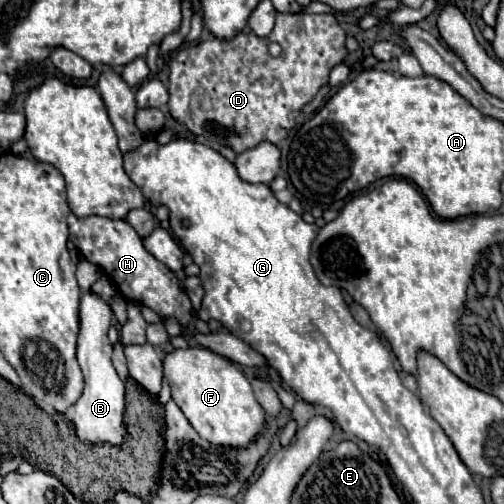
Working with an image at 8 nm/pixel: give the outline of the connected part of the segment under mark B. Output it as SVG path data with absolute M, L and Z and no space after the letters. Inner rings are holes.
M84 291L80 297L80 333L78 333L78 349L76 359L84 375L84 391L80 399L70 407L66 418L76 425L76 435L84 443L98 443L108 441L112 445L120 445L124 439L124 383L118 377L110 357L112 357L112 343L108 341L108 327L112 323L112 309L100 295L92 291Z

